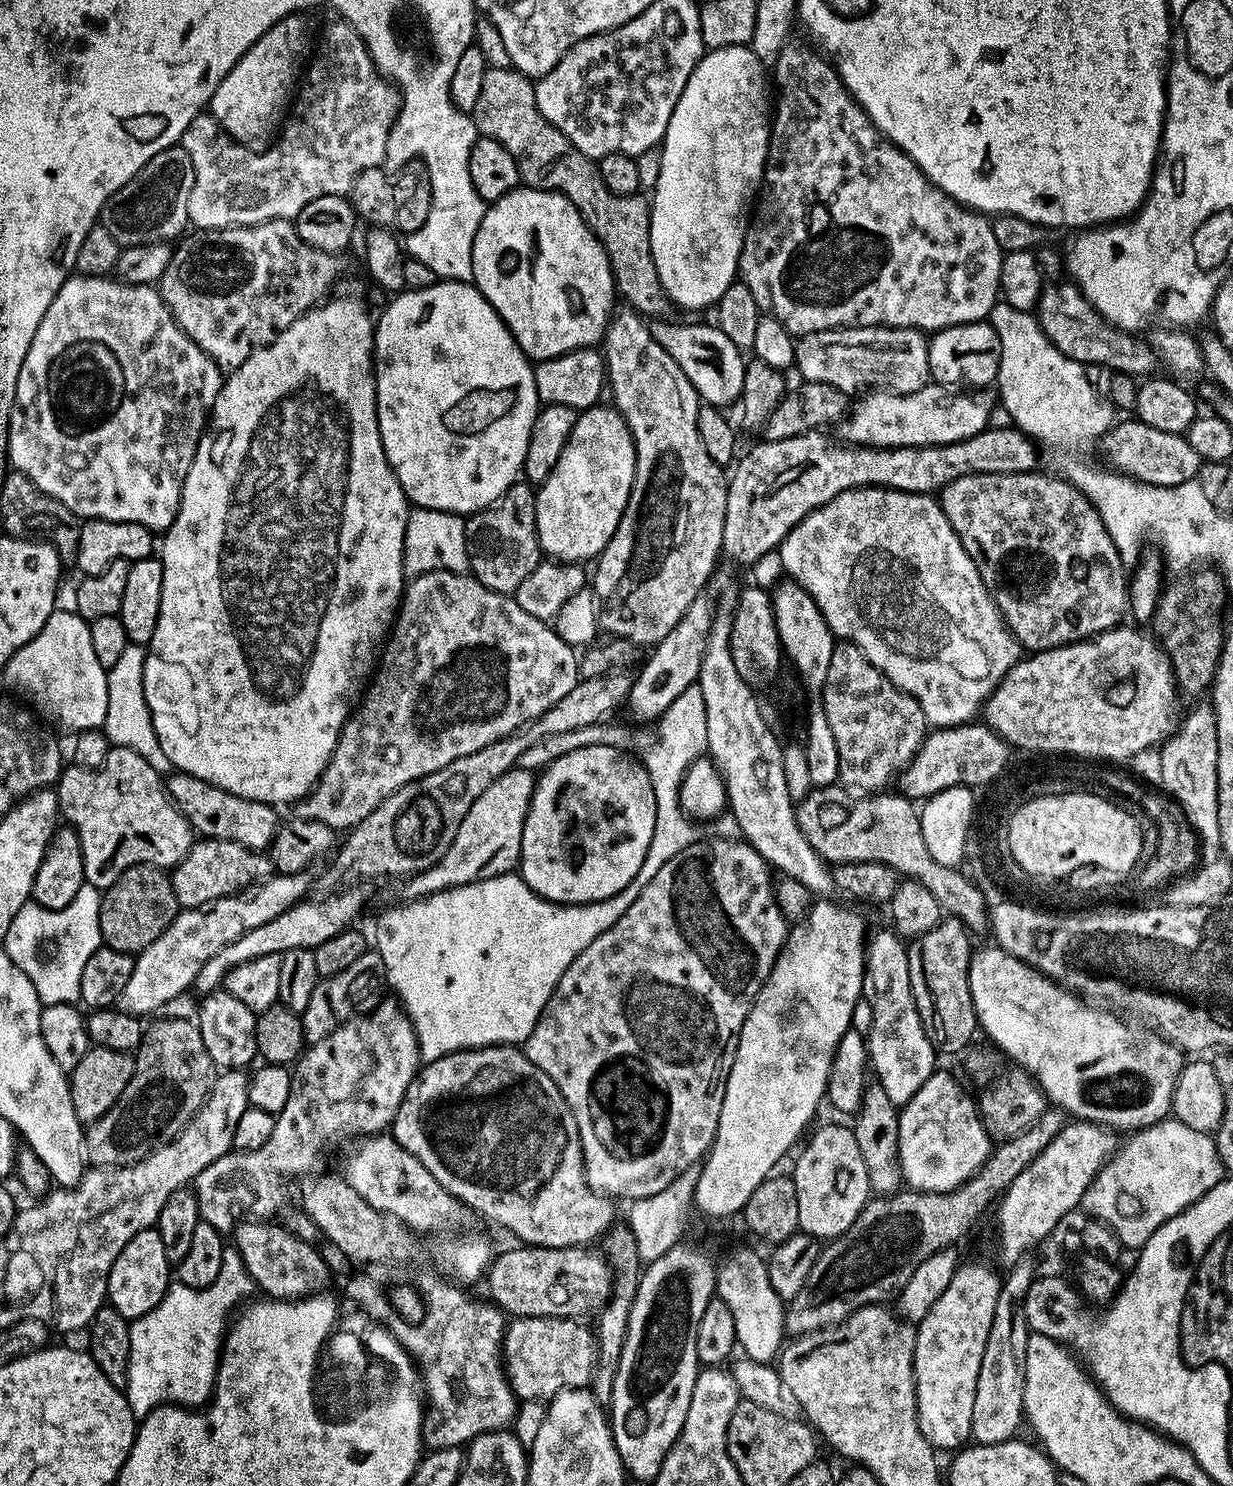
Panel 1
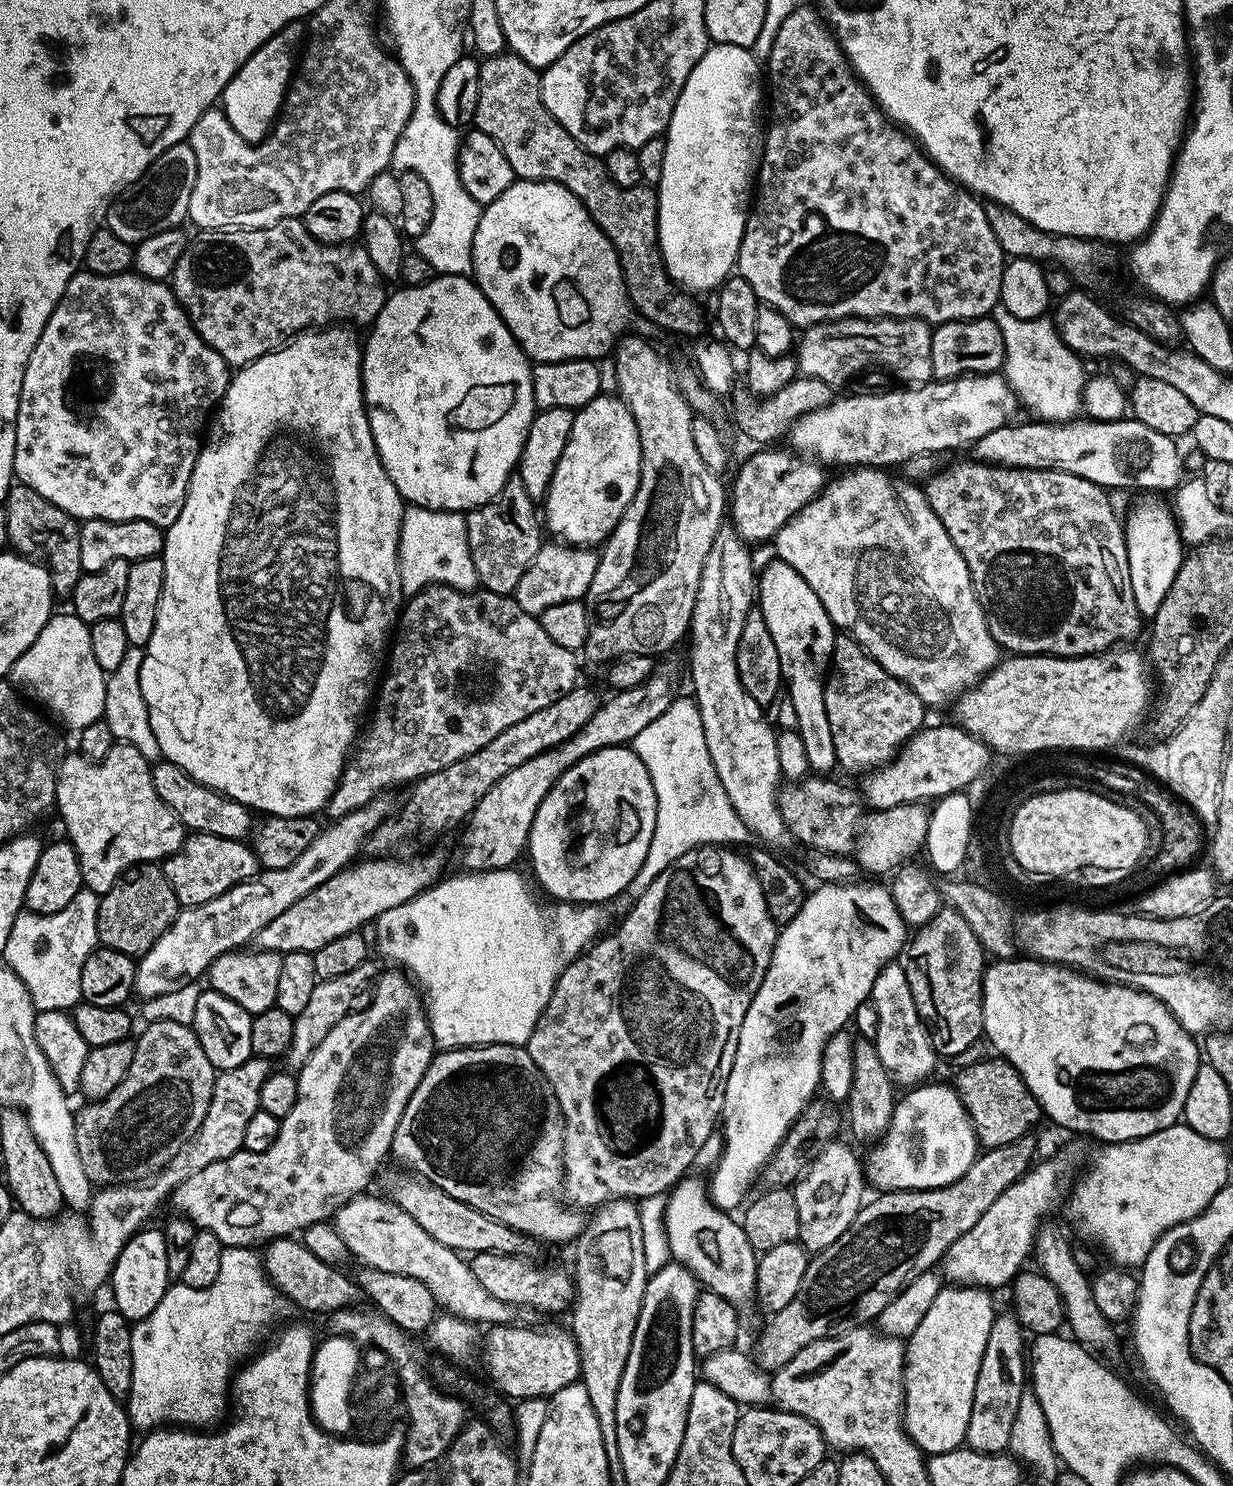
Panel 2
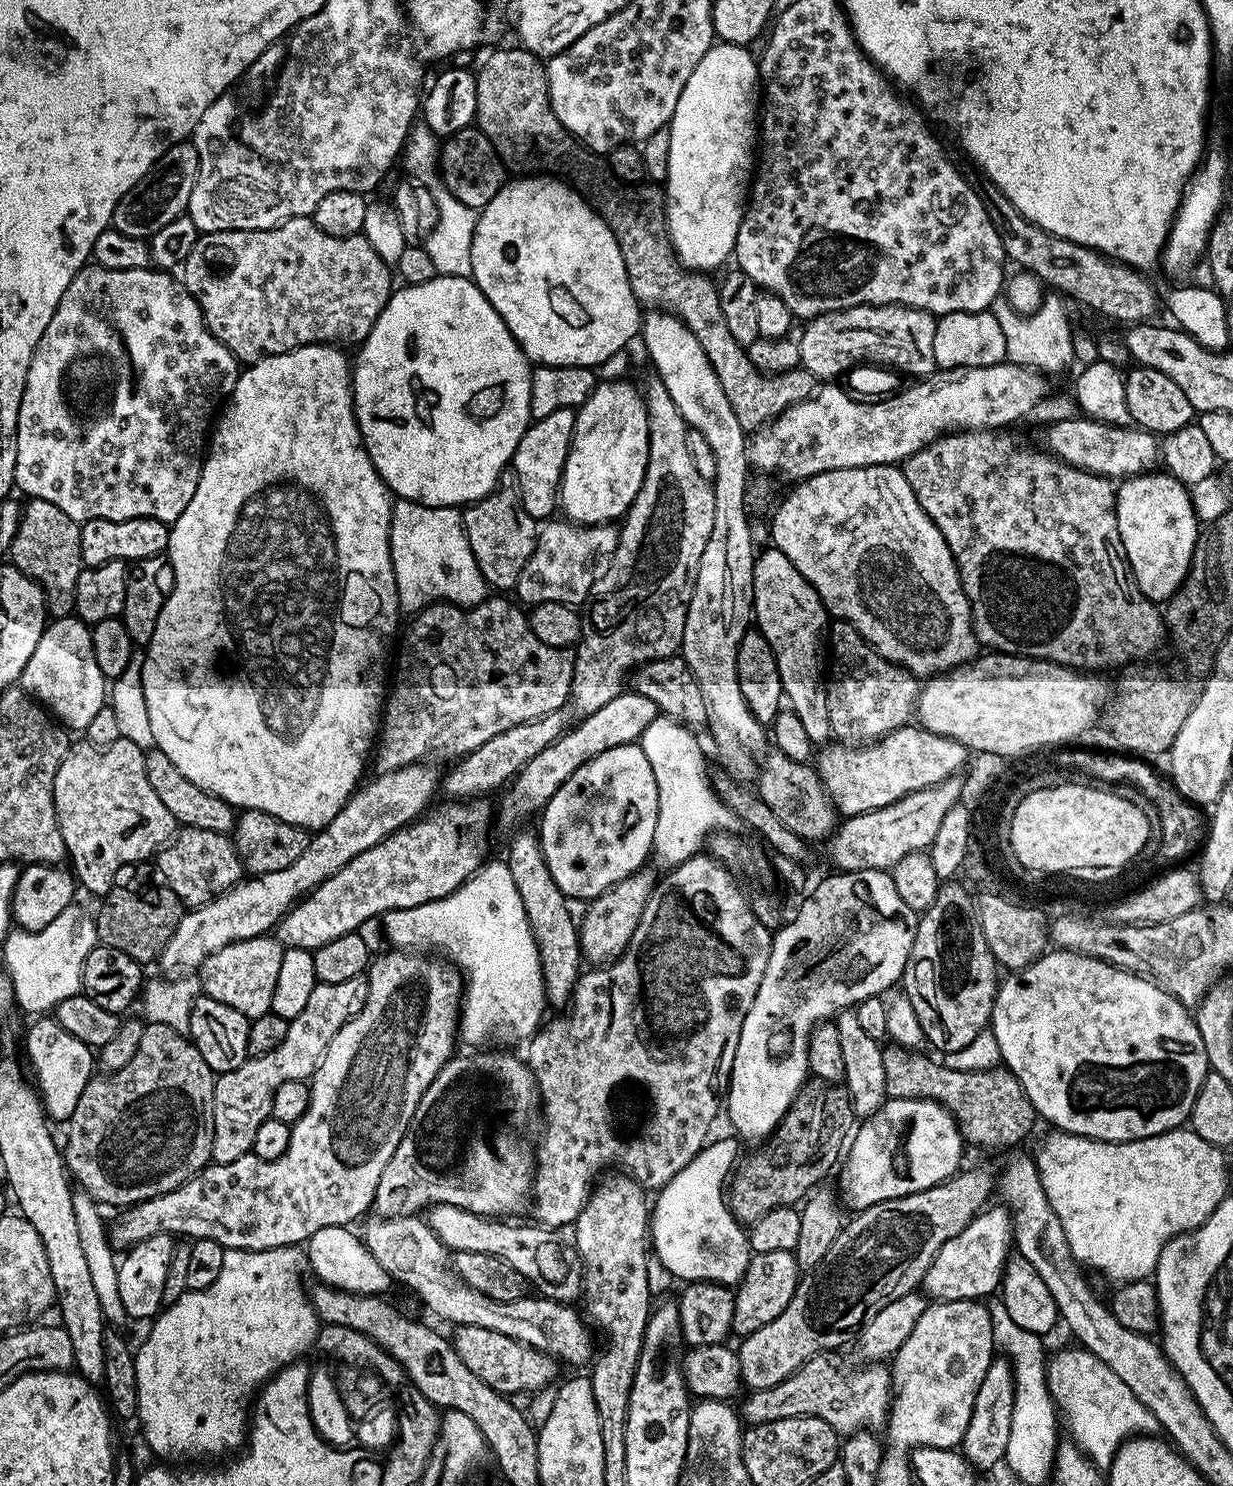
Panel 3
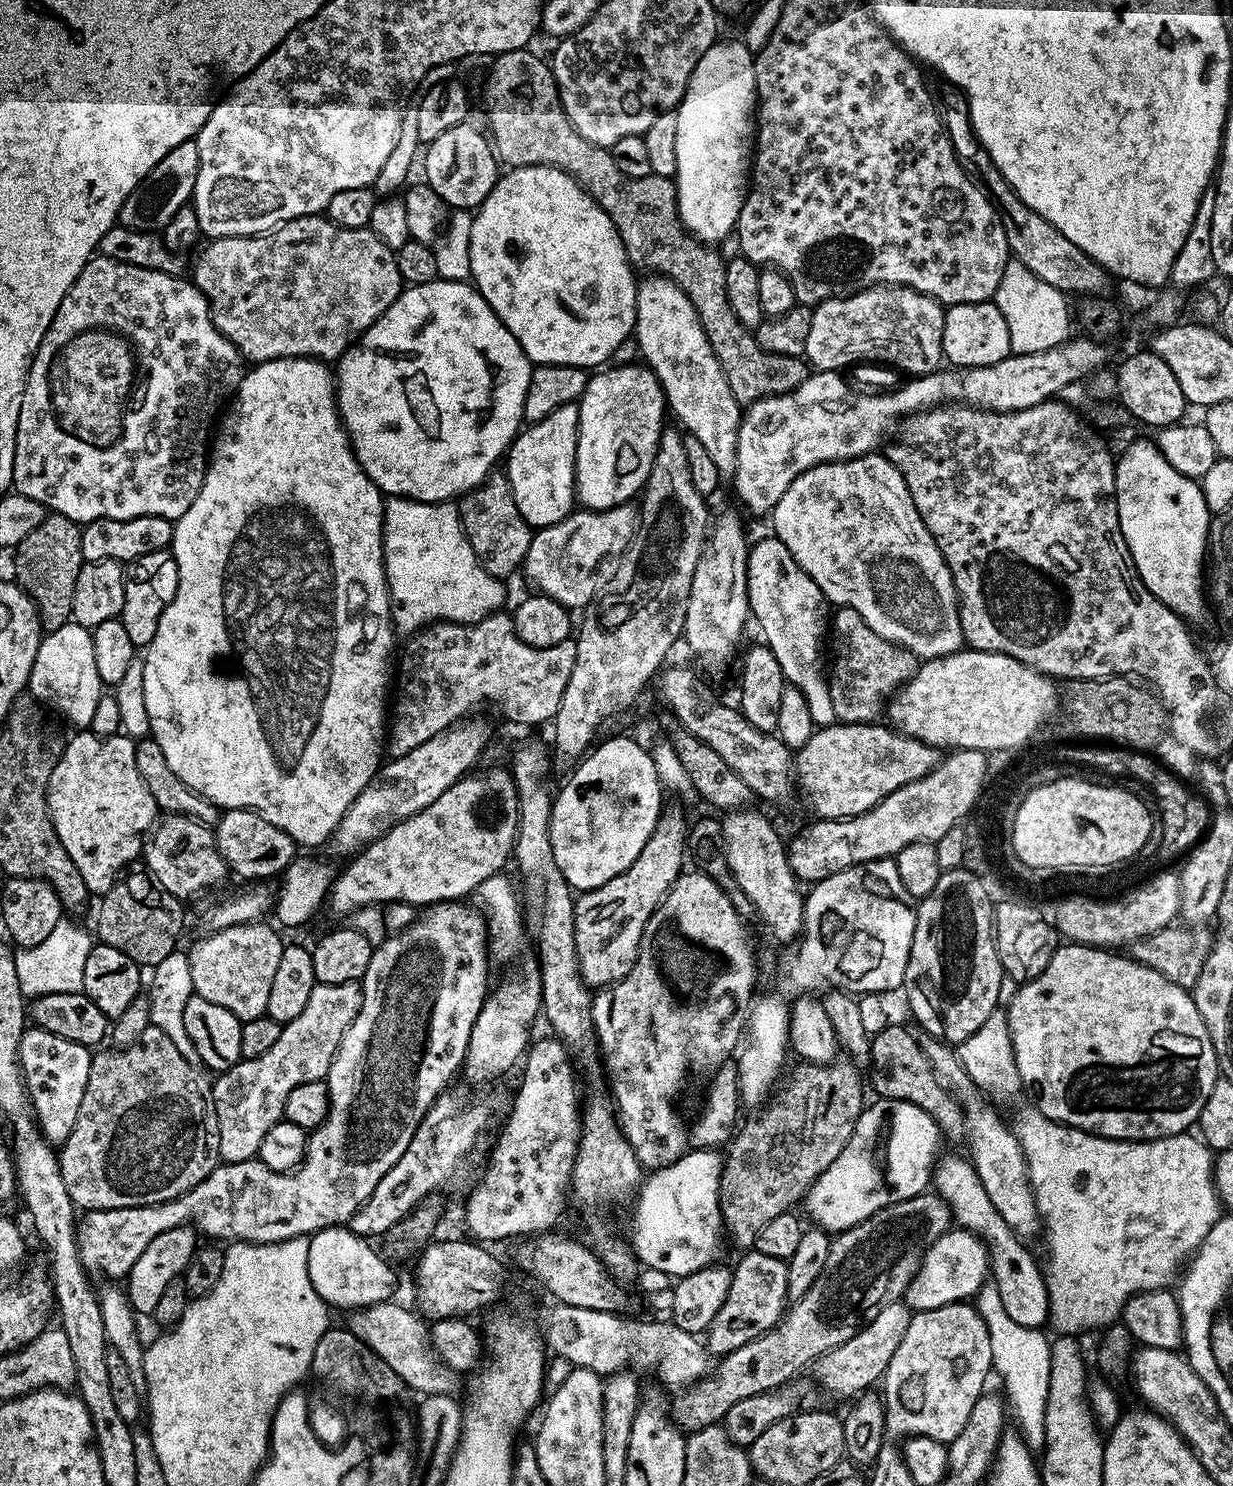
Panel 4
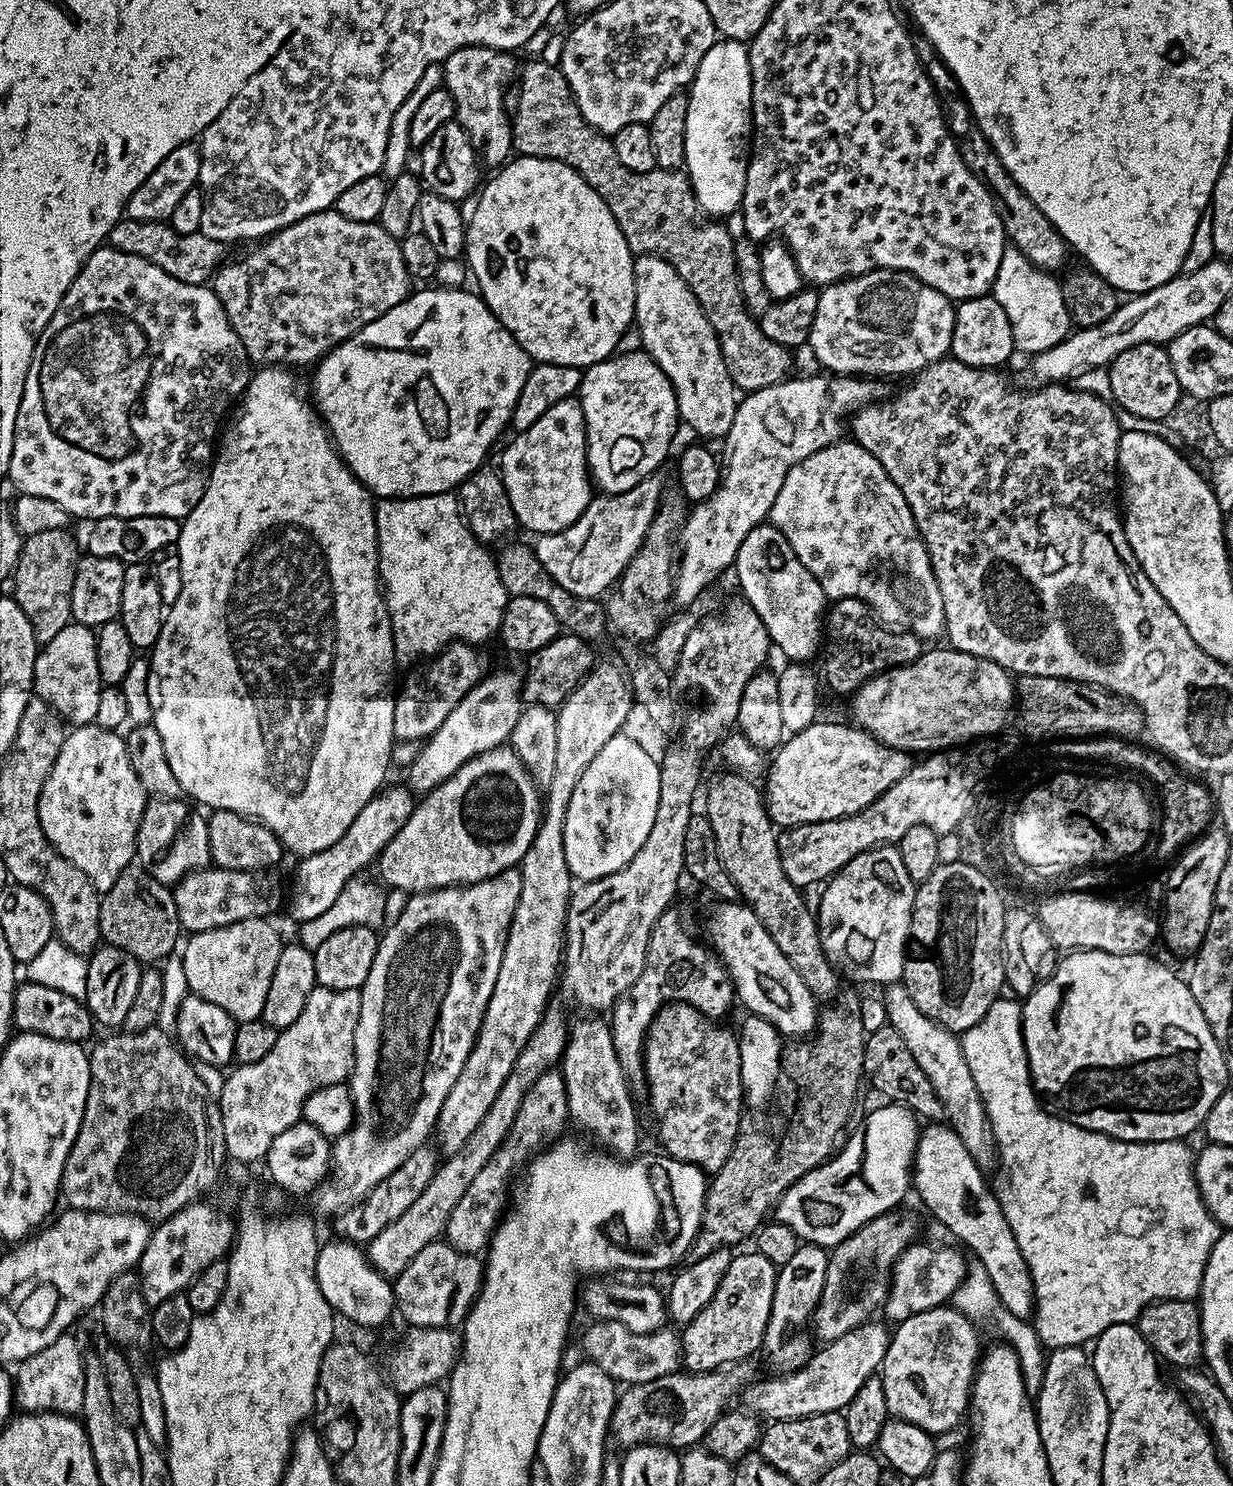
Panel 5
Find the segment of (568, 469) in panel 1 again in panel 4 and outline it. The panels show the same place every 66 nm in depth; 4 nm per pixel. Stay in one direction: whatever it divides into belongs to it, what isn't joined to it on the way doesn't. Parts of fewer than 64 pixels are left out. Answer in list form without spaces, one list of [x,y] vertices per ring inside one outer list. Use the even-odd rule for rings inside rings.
[[[640,362],[605,367],[589,375],[586,390],[578,401],[579,408],[580,433],[574,437],[579,503],[593,512],[629,503],[632,495],[635,492],[637,495],[648,483],[660,434],[666,428],[666,401],[660,379]]]

